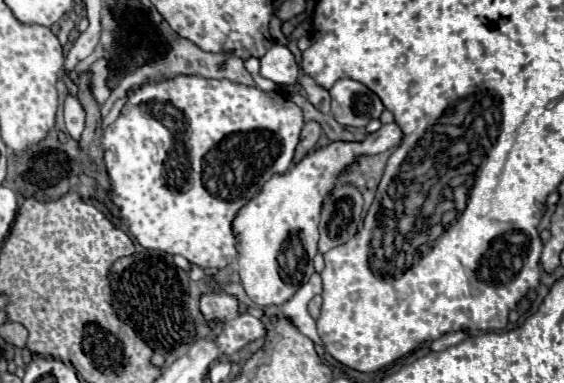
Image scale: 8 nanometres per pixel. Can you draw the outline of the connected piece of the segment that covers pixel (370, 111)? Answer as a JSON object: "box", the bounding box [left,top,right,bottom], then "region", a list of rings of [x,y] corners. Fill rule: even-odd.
{"box":[329,79,385,127],"region":[[[339,79],[329,93],[331,115],[347,127],[365,127],[371,119],[379,119],[385,109],[371,89],[353,79]]]}

